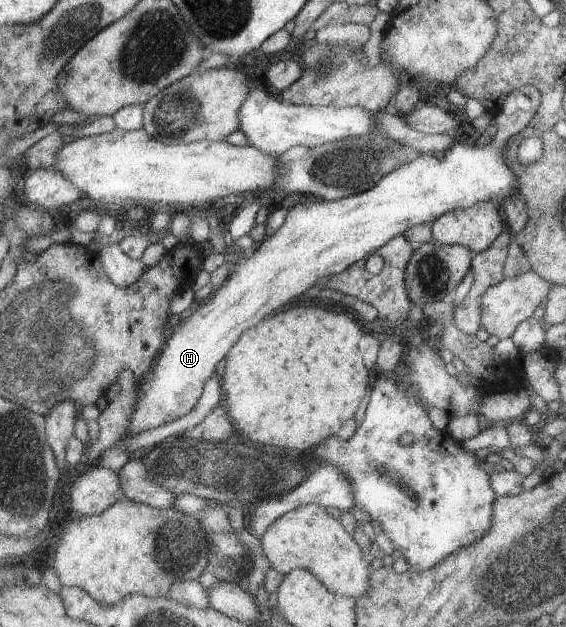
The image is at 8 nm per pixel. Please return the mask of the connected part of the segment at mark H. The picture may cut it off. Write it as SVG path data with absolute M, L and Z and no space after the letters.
M524 85L518 88L512 89L510 93L508 93L502 101L499 111L494 114L492 120L495 121L496 133L494 139L490 141L488 145L480 146L480 147L469 147L467 145L461 144L452 144L446 151L442 151L436 154L420 154L419 157L416 159L408 162L402 163L398 168L395 168L392 172L385 174L380 181L378 181L372 188L368 190L362 191L361 193L350 195L349 197L342 197L333 201L321 201L321 202L312 202L306 201L304 204L296 204L292 210L287 210L284 224L268 237L265 237L264 240L260 241L260 245L258 248L253 250L252 255L249 258L240 257L234 265L234 272L228 275L223 283L215 288L212 292L213 297L207 297L203 299L198 307L191 312L188 317L183 318L176 326L173 328L172 335L170 338L167 339L166 344L164 347L161 348L158 355L154 358L154 363L151 366L151 369L144 373L142 378L139 380L139 384L136 384L135 390L135 399L133 402L133 409L129 416L129 423L125 432L124 438L118 442L114 442L114 444L106 447L103 451L99 452L97 456L96 463L99 467L110 469L113 471L118 471L121 466L124 466L130 459L136 457L138 453L133 454L132 452L126 450L124 448L122 441L129 436L134 436L134 434L140 434L140 432L144 432L145 430L150 430L150 428L156 428L165 422L172 422L172 420L176 420L185 414L188 414L194 405L196 404L196 400L200 398L200 394L202 394L202 385L214 372L219 372L221 363L224 360L225 356L227 355L228 350L232 344L237 341L237 338L244 332L244 329L250 328L254 326L257 322L260 322L264 317L268 317L269 314L272 314L276 308L281 308L284 304L288 304L292 298L296 298L296 296L300 296L300 294L304 294L304 290L308 290L310 286L314 286L316 284L316 280L318 278L322 278L322 276L330 276L334 274L341 273L345 268L348 268L348 265L351 265L353 262L357 260L364 259L371 254L373 250L376 250L378 247L381 247L385 242L388 242L391 238L394 238L396 235L402 234L407 228L410 228L414 225L424 224L424 225L431 225L436 217L439 217L441 214L445 212L454 210L454 209L465 209L476 202L480 201L490 201L496 205L499 205L503 198L506 198L508 195L511 195L516 189L515 183L515 175L505 162L504 158L504 148L508 143L508 139L512 136L520 132L525 126L530 122L530 119L534 114L536 114L536 109L539 107L541 101L540 93L535 86L532 85Z

